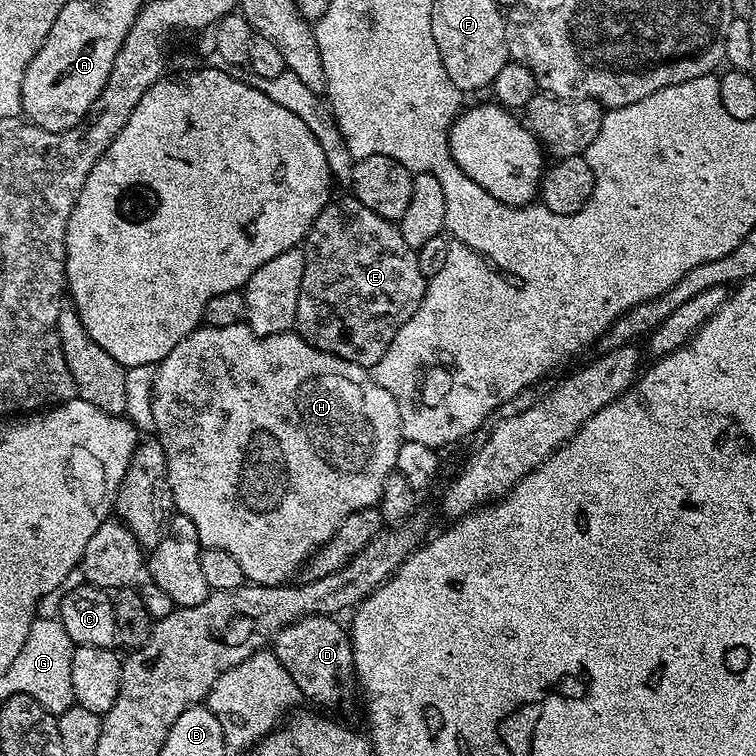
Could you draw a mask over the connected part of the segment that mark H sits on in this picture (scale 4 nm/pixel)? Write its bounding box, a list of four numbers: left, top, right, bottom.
[152,322,402,586]

